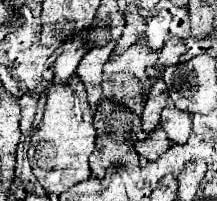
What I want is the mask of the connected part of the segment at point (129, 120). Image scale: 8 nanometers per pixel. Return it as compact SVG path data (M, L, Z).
M102 100L100 106L94 112L94 128L96 128L96 148L90 156L90 170L94 178L102 180L104 170L112 164L122 164L122 168L138 180L140 176L140 166L138 166L138 154L134 150L136 140L144 140L146 134L140 128L140 116L134 116L128 108L120 108L120 104L110 104L108 100Z

